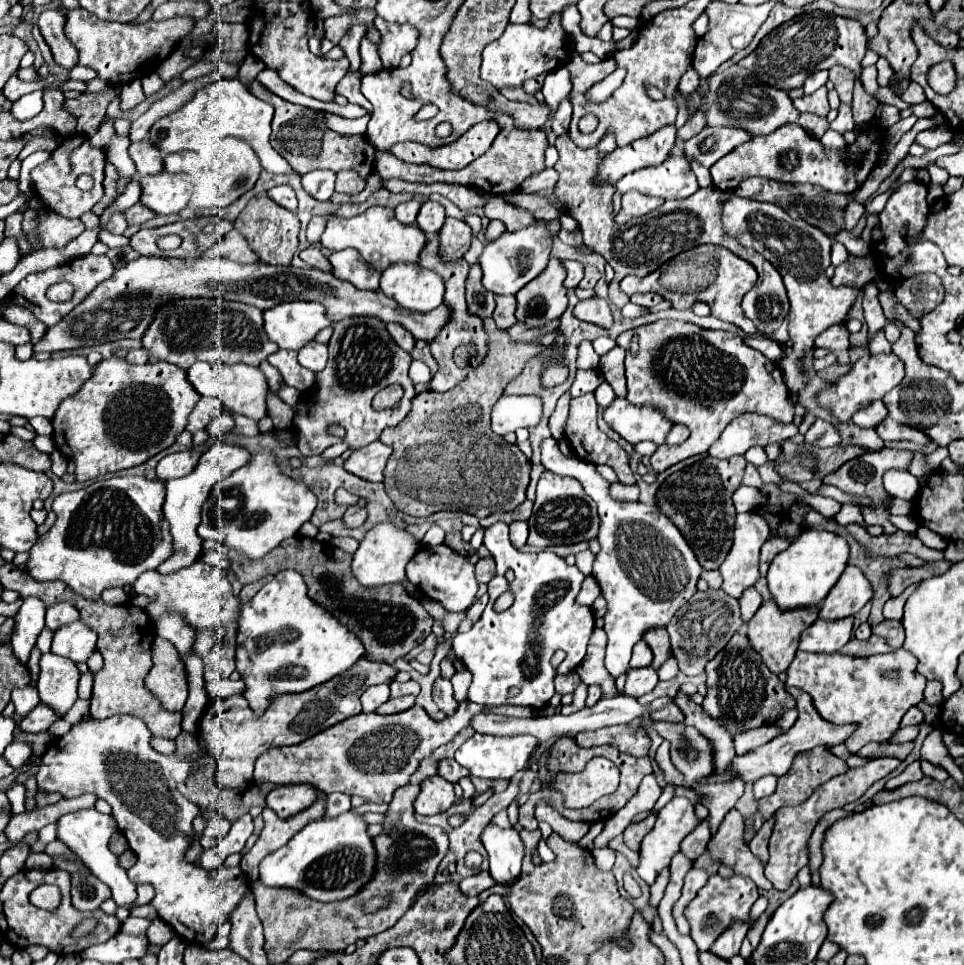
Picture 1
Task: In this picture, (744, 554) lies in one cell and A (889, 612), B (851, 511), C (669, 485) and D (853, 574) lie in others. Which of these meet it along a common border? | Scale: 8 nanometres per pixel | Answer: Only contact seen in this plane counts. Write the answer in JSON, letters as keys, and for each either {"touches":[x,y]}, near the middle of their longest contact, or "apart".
{"A":"apart","B":"apart","C":{"touches":[732,542]},"D":"apart"}

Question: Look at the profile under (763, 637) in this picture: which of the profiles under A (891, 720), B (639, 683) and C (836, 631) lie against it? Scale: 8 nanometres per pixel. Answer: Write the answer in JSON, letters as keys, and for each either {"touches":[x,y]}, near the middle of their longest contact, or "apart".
{"A":{"touches":[792,661]},"B":"apart","C":{"touches":[802,632]}}

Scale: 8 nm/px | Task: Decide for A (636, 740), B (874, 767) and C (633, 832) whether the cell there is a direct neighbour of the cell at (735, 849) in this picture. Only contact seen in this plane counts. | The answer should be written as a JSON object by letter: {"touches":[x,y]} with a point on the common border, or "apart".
{"A":"apart","B":{"touches":[767,878]},"C":"apart"}

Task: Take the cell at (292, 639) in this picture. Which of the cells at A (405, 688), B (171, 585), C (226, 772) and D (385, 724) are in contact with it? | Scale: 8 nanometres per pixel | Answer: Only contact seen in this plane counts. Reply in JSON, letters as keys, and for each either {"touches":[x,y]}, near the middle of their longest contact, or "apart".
{"A":"apart","B":{"touches":[238,619]},"C":{"touches":[295,692]},"D":"apart"}

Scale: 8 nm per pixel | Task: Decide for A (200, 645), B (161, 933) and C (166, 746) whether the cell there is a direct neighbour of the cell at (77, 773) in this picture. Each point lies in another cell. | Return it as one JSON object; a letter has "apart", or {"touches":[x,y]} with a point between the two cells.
{"A":"apart","B":{"touches":[167,923]},"C":{"touches":[157,750]}}

